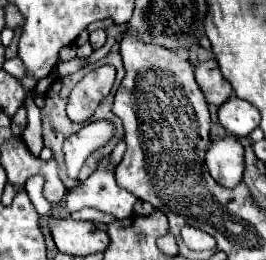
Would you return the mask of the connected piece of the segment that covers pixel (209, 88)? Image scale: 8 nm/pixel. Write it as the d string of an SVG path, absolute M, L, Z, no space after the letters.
M213 58L207 60L207 62L197 64L195 80L197 80L201 92L205 94L205 100L213 106L221 106L233 94L231 84L223 78L223 74L221 74L221 70L219 70L219 66Z

